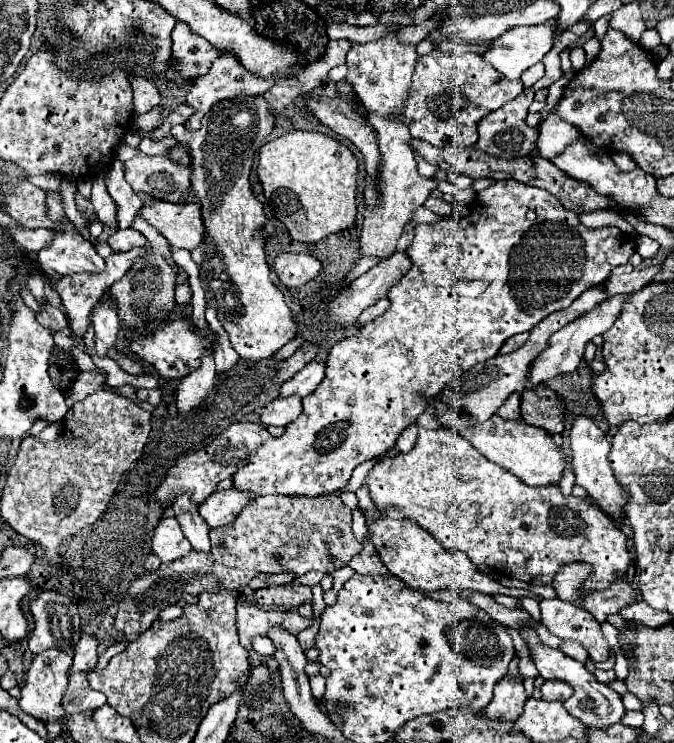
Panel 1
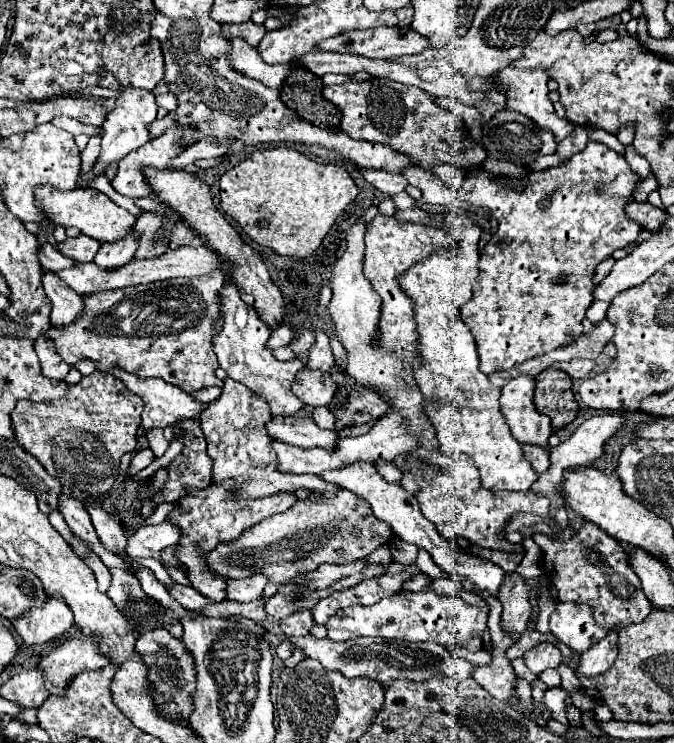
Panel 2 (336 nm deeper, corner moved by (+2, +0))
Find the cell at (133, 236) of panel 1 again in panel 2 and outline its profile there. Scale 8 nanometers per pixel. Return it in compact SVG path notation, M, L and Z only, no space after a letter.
M79 235L79 237L73 237L73 239L67 239L65 243L59 243L59 251L75 261L81 261L81 263L89 263L95 253L99 251L101 247L101 241L97 239L89 239L87 235Z

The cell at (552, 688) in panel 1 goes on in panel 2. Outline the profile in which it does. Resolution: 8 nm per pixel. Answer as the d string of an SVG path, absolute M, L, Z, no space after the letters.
M617 629L609 631L605 639L601 639L597 645L593 645L589 651L585 651L577 663L577 675L579 677L591 677L591 675L603 675L617 657Z

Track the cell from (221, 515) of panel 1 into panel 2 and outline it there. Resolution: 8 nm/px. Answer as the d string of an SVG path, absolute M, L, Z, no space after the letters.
M163 521L159 525L141 525L127 541L127 553L131 557L143 559L143 557L159 557L159 553L177 543L177 535L181 535L181 531L177 531L177 527L173 527L173 523Z

